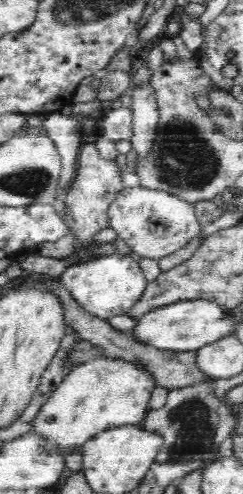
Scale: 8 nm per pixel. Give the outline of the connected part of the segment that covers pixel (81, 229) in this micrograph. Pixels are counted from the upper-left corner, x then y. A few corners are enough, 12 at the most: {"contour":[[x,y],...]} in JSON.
{"contour":[[95,143],[79,151],[63,217],[83,246],[123,186]]}

